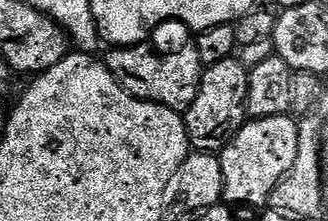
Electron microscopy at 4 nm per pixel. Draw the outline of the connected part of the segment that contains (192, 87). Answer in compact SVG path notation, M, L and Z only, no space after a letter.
M146 44L119 46L111 49L111 54L105 55L104 61L112 76L116 76L116 80L132 96L179 112L185 111L192 100L196 100L204 69L197 45L190 44L183 50L172 51L171 54L157 54L148 47Z

